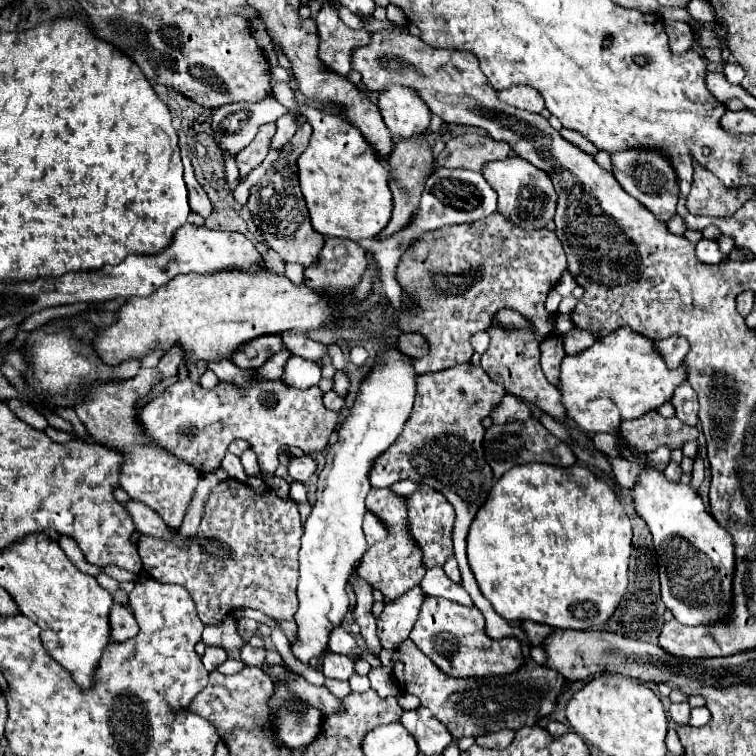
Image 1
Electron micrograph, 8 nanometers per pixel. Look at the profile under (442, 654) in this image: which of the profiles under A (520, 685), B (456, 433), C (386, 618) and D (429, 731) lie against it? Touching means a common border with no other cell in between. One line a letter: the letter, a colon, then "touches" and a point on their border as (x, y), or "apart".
A: touches (456, 676)
B: touches (484, 624)
C: touches (417, 617)
D: apart

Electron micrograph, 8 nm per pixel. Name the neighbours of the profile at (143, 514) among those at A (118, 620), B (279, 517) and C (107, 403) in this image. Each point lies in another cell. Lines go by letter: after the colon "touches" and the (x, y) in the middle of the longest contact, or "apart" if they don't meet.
A: apart
B: touches (157, 536)
C: touches (155, 512)

